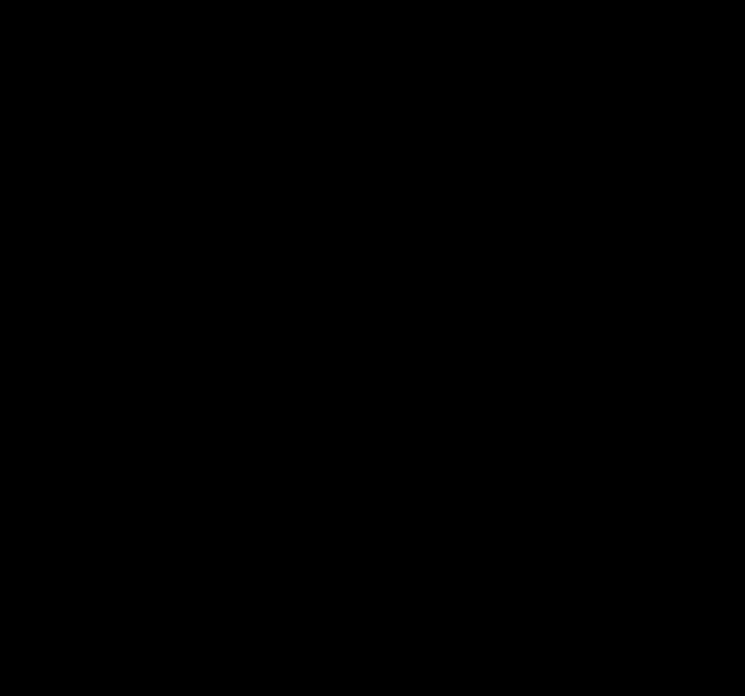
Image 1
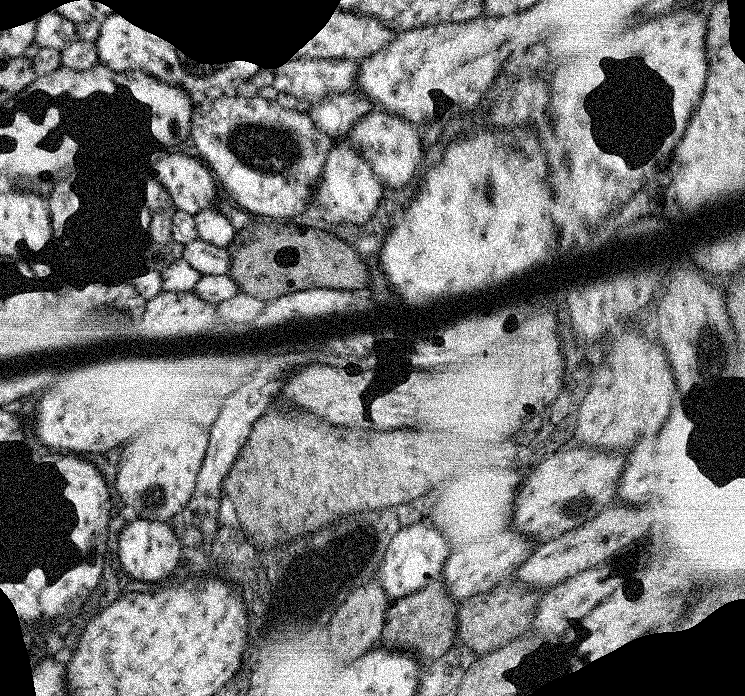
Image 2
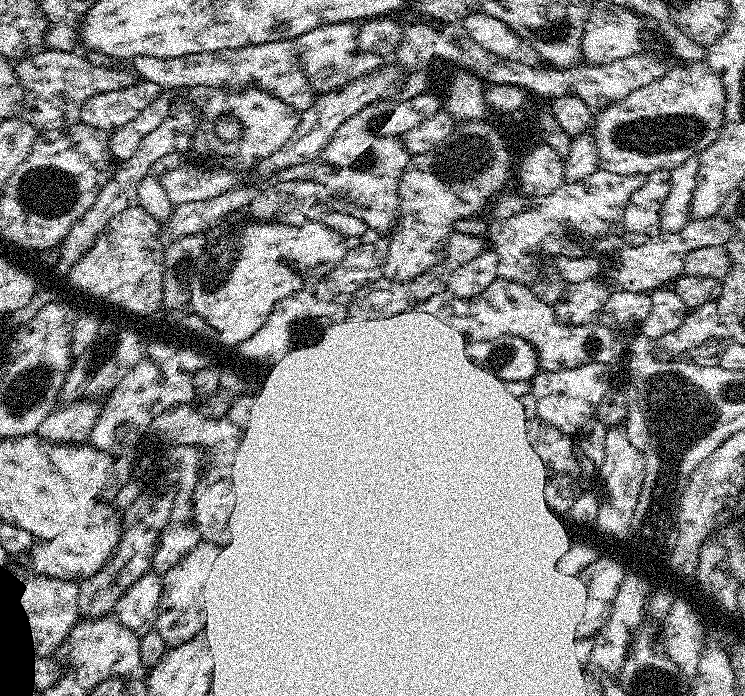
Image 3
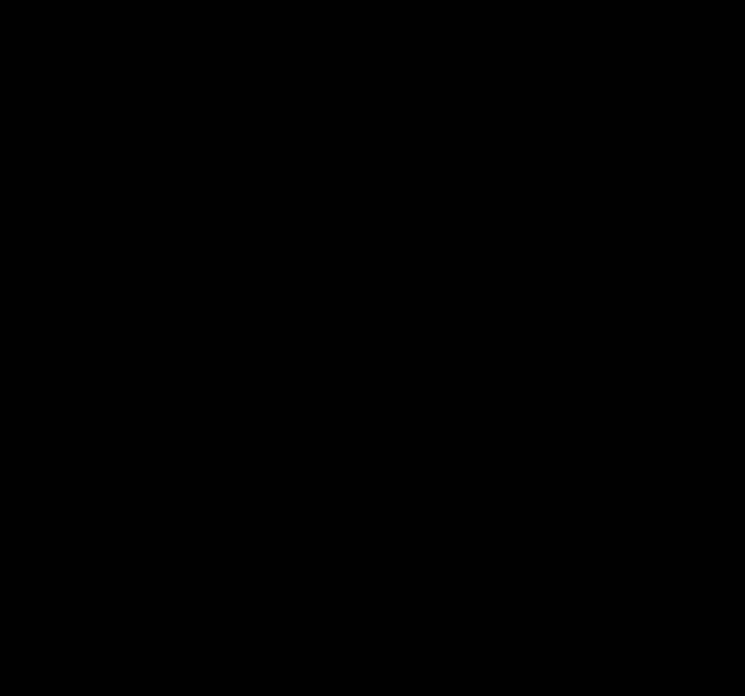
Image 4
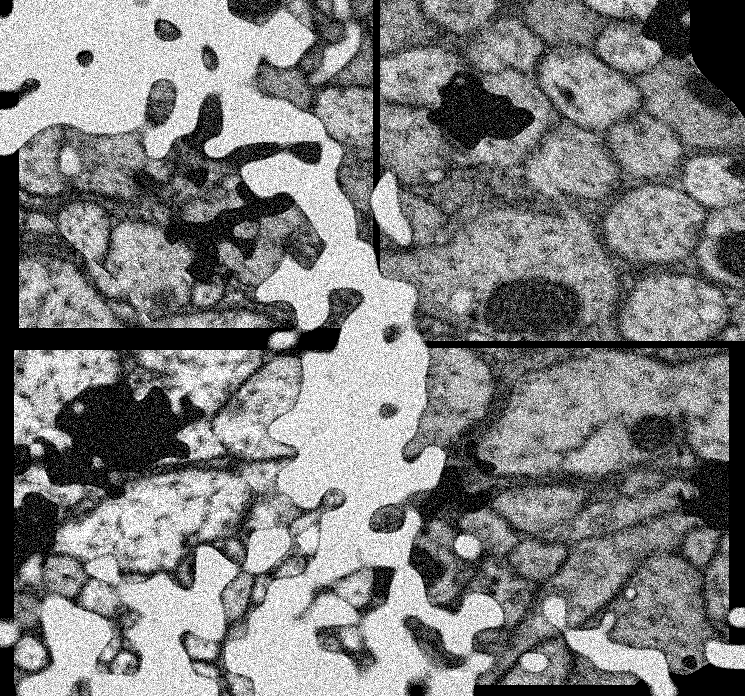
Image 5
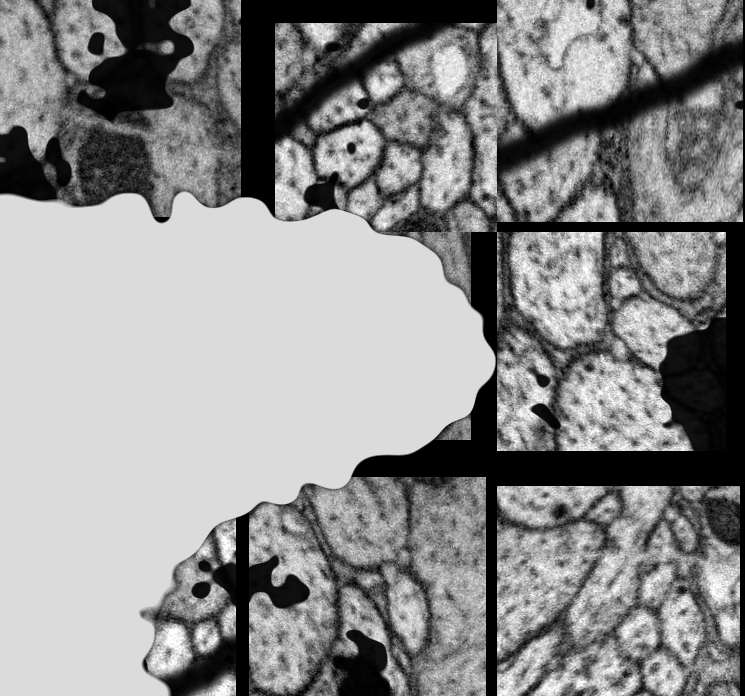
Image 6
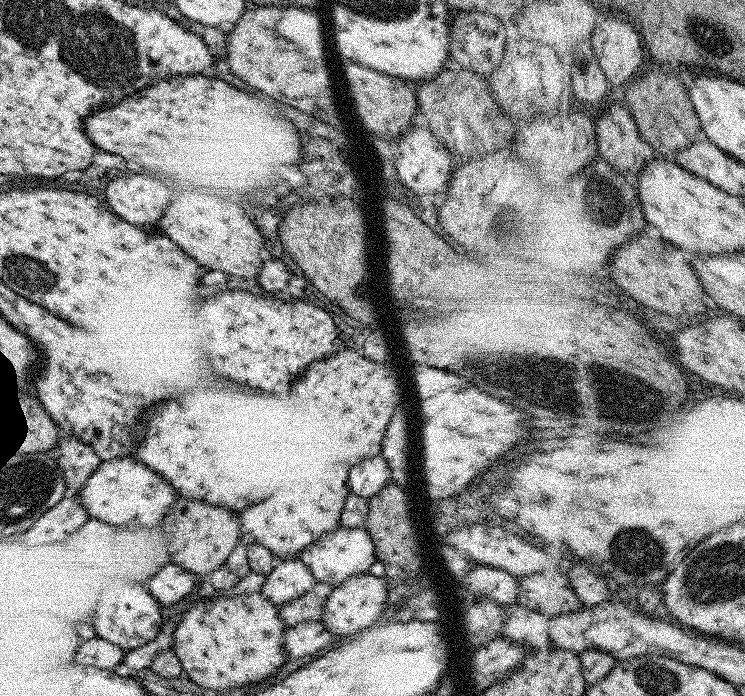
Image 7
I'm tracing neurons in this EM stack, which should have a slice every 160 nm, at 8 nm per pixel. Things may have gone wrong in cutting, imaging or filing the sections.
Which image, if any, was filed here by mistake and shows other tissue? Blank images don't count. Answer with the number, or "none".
3

